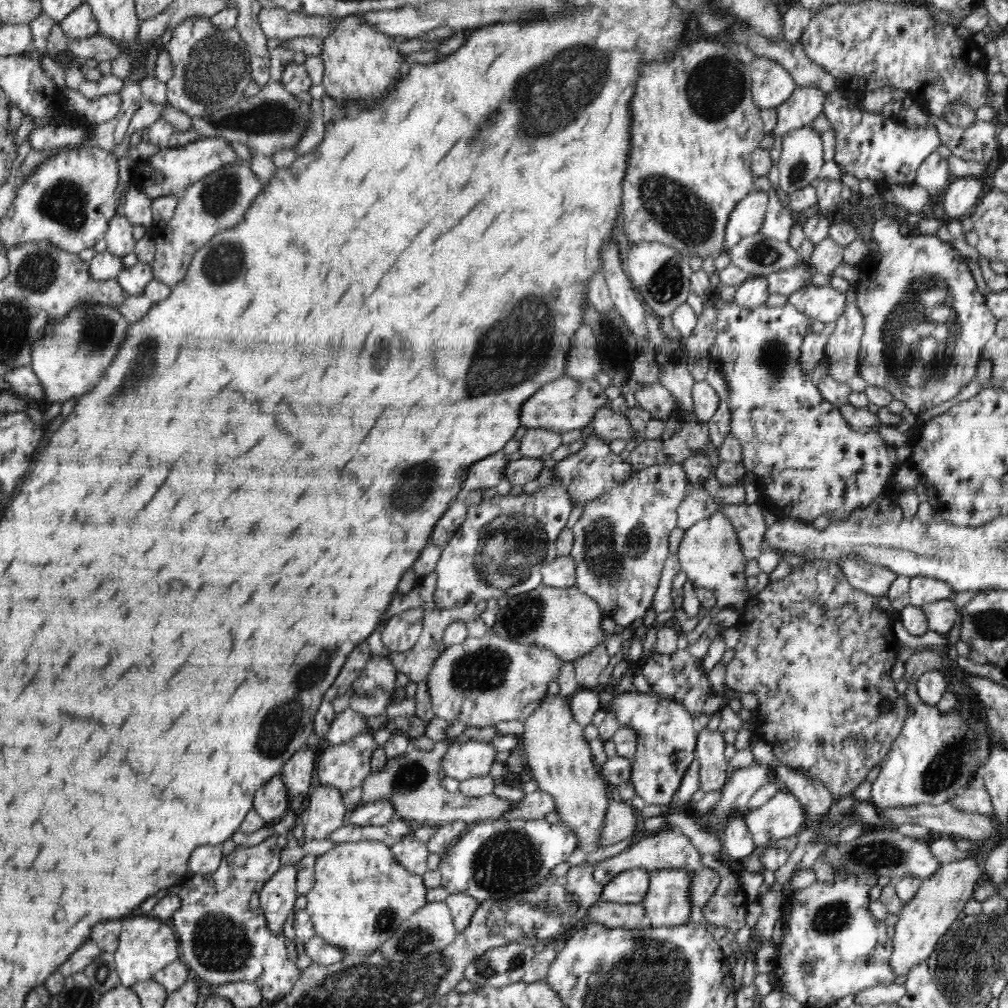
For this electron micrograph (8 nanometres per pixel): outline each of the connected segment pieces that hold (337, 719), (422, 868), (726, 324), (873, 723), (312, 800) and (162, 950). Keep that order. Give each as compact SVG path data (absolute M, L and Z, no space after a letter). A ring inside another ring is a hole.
M348 707L344 712L334 716L334 720L330 724L330 730L324 736L323 744L324 746L342 744L352 740L362 732L364 734L371 732L367 718Z
M414 831L406 834L396 844L392 844L391 851L393 852L394 858L408 872L423 875L428 870L426 867L426 859L430 852L428 852L426 844L415 839Z
M713 291L709 298L716 308L716 338L710 348L711 361L722 372L729 388L731 412L730 432L742 447L742 460L766 486L766 494L782 508L782 517L812 524L823 515L842 517L873 504L882 495L899 500L900 494L888 483L900 464L894 446L888 446L880 432L856 432L849 427L840 409L824 401L810 375L802 372L799 356L804 337L810 332L812 320L788 302L781 307L744 308L736 300L728 302Z
M820 559L814 560L814 562L810 560L800 567L794 567L793 572L783 580L771 580L766 588L756 596L749 598L734 626L740 631L741 638L735 648L735 657L726 665L725 684L728 688L744 694L748 694L748 692L756 694L759 702L755 712L756 724L763 736L762 740L766 744L770 744L776 760L790 768L799 768L802 775L808 779L820 781L828 789L835 802L838 802L844 796L848 796L848 794L853 794L856 788L865 781L870 770L887 757L888 751L892 748L892 743L901 733L906 720L907 700L896 691L897 684L890 675L892 664L894 664L894 660L902 648L893 632L894 621L877 603L875 597L864 594L848 583L846 576L840 569L840 564ZM886 701L892 702L893 708L893 711L888 712L888 714L881 712L881 704Z
M315 783L300 816L299 834L308 840L328 838L344 824L344 800L337 788Z
M133 914L121 920L122 928L115 951L115 965L121 987L132 988L141 981L151 980L156 972L179 958L175 929L165 921L149 915Z

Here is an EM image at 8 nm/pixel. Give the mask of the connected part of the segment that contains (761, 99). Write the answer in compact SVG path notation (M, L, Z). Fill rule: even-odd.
M756 57L749 67L751 94L758 108L777 109L794 93L795 81L787 70L775 61Z

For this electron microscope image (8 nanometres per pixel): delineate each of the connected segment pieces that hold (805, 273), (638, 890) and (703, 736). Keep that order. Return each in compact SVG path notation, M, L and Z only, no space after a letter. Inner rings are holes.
M799 261L794 268L780 270L767 277L768 293L785 295L786 297L798 292L802 287L810 285L814 274L810 273L803 261Z
M636 867L616 874L602 888L601 900L620 904L638 904L644 900L650 886L650 873Z
M703 728L698 732L695 750L700 768L701 791L720 791L729 778L726 757L724 757L724 737L718 731Z

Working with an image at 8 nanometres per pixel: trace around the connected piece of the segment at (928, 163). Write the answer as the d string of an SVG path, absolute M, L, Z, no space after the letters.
M935 151L917 169L914 184L925 188L929 196L934 196L940 194L952 179L947 158Z

